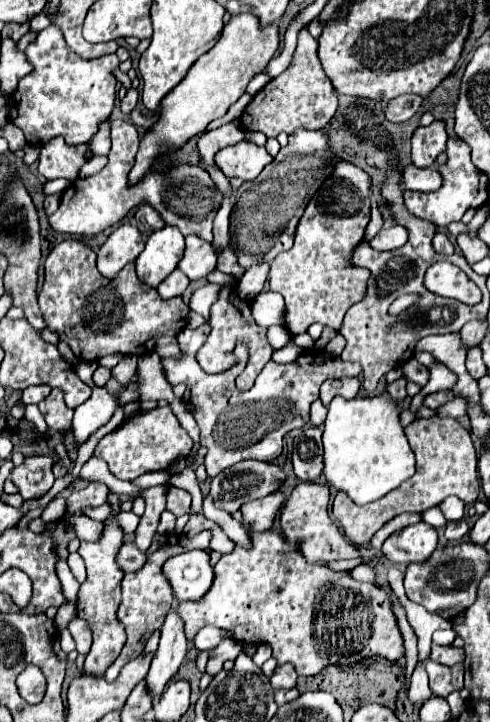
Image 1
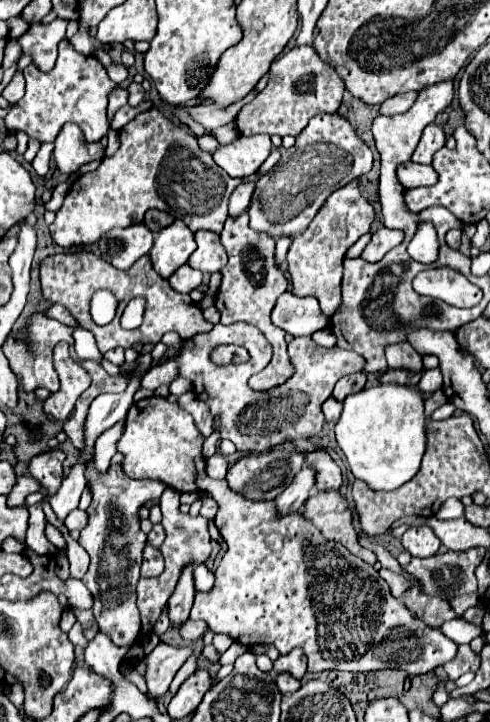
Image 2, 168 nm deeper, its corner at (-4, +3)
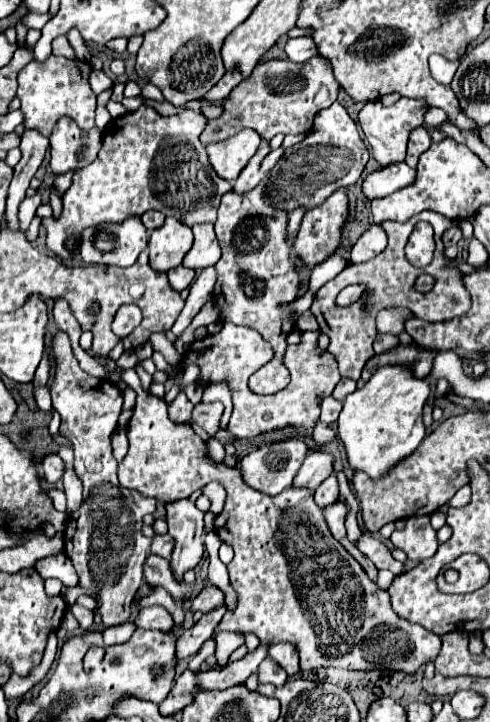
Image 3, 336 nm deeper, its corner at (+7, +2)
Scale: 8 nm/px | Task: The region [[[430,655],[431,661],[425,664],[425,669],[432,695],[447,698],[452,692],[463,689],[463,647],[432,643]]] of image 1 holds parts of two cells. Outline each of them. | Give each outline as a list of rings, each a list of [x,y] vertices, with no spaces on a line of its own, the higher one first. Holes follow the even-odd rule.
[[[432,643],[430,649],[431,660],[439,664],[444,664],[444,666],[453,666],[464,662],[465,655],[463,647],[444,646]]]
[[[431,660],[425,669],[433,696],[447,698],[452,692],[463,689],[464,662],[450,667]]]

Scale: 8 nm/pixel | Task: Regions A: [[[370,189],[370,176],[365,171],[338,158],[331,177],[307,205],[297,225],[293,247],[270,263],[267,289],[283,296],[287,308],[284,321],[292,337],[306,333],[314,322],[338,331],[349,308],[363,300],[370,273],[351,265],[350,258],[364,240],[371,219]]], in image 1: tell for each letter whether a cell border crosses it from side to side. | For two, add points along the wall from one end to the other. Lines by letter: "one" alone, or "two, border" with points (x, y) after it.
A: one

